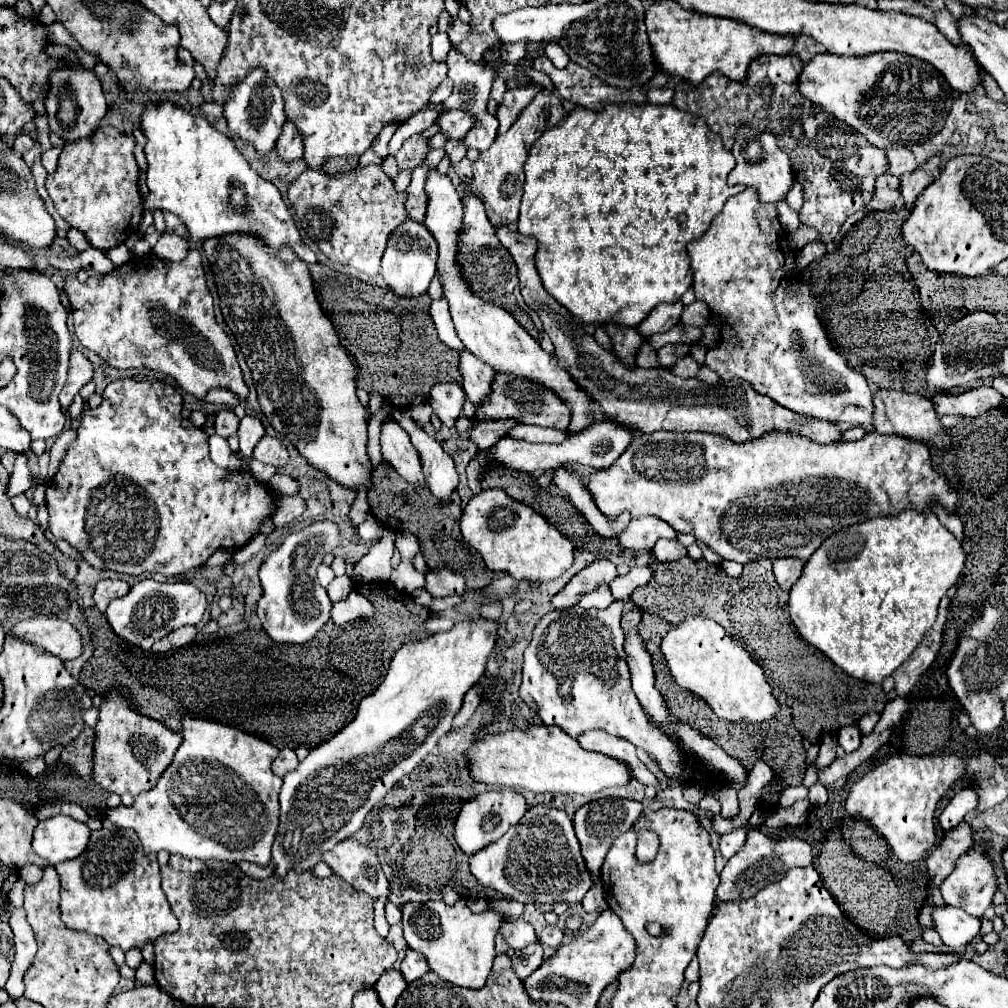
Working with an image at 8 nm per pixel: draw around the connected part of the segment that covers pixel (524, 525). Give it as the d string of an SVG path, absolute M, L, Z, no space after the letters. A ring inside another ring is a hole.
M482 490L476 494L462 512L460 530L464 540L482 554L490 570L506 570L518 580L552 580L572 564L572 542L530 506L508 498L502 490Z

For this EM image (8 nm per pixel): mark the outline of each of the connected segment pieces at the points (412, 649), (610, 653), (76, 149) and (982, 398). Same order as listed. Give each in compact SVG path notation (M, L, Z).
M492 620L460 622L450 632L440 632L428 640L404 644L392 658L390 670L378 688L358 702L356 714L348 726L324 744L312 748L308 756L284 776L280 790L280 824L272 844L272 876L284 878L290 870L306 872L320 862L320 854L332 850L340 840L354 836L368 812L384 800L384 796L430 754L438 740L448 734L454 714L462 706L464 694L480 680L486 670L488 656L496 642L496 624Z
M616 600L606 610L584 610L580 606L568 610L552 610L548 612L540 624L534 628L534 636L530 646L524 652L524 670L522 670L522 686L520 698L542 718L546 726L558 726L570 736L580 736L592 728L608 728L608 734L616 734L628 738L634 746L646 750L660 766L668 780L684 780L686 772L682 768L678 746L656 726L652 726L642 712L636 694L630 686L630 672L624 656L624 634L620 630L620 616L624 610L624 602Z
M112 126L98 128L90 140L66 144L60 158L58 158L58 170L52 176L48 176L46 188L48 188L50 198L54 200L58 214L72 228L82 230L94 248L110 250L110 248L122 244L126 238L130 238L132 234L138 232L144 208L142 208L142 196L138 190L140 168L138 168L136 158L134 158L134 146L136 146L134 136L120 134Z
M986 384L970 388L968 392L960 392L960 394L938 394L932 400L934 400L936 412L962 414L968 418L982 416L1000 404L998 392Z

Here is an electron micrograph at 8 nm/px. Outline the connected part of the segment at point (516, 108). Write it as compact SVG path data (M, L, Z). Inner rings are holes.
M530 84L530 86L508 90L504 94L504 102L498 106L496 112L498 132L506 132L516 122L516 116L530 104L530 100L538 94L538 90L540 90L538 84Z

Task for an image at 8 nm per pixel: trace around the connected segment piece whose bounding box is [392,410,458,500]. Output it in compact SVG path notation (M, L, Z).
M394 410L392 418L410 434L410 440L416 446L422 460L426 486L438 500L450 500L450 496L458 488L458 472L452 456L444 452L436 438L428 436L422 428L414 424L408 410Z

